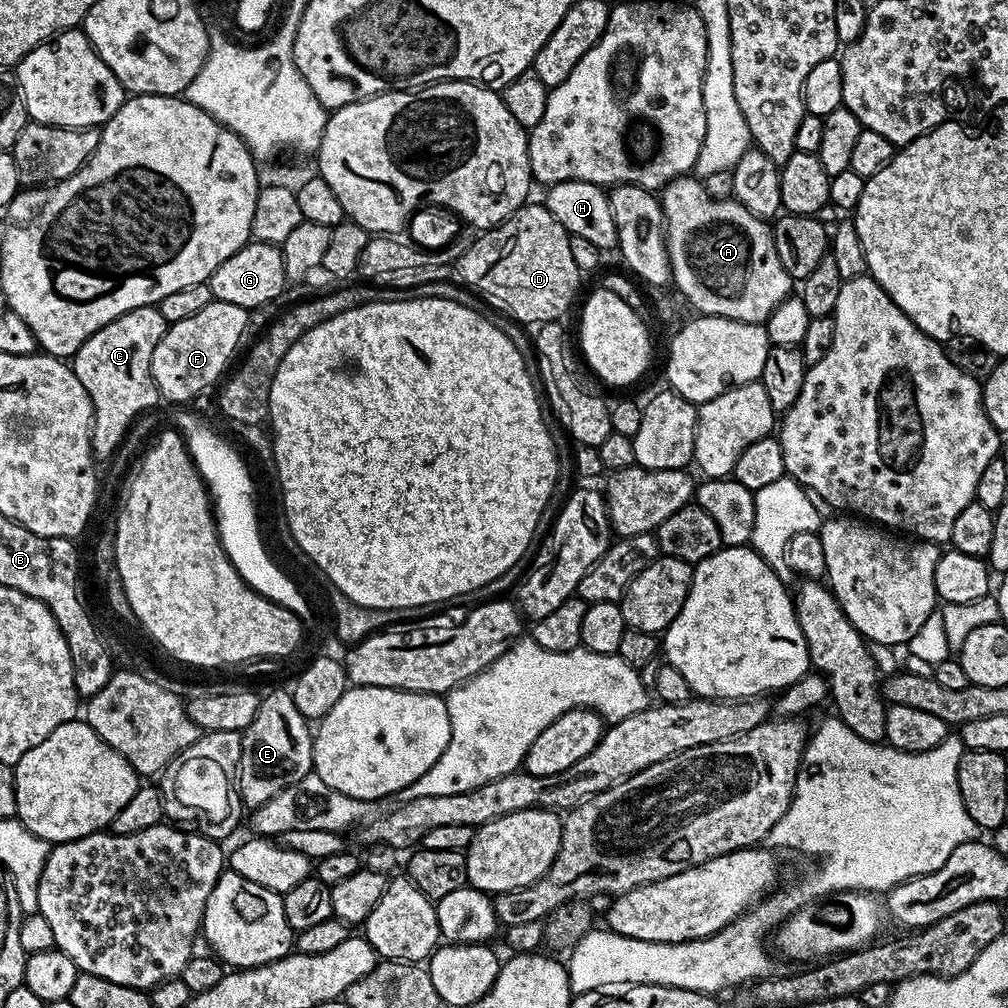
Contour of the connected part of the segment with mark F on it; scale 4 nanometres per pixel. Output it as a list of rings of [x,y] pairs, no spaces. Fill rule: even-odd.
[[[212,299],[210,306],[198,310],[198,314],[185,318],[183,322],[169,324],[158,346],[154,346],[154,358],[152,359],[152,377],[165,401],[173,400],[176,404],[185,403],[184,405],[187,405],[200,391],[212,388],[215,380],[219,381],[225,375],[226,369],[233,363],[232,355],[235,354],[240,339],[248,332],[248,313],[249,309],[234,306],[234,302]]]

